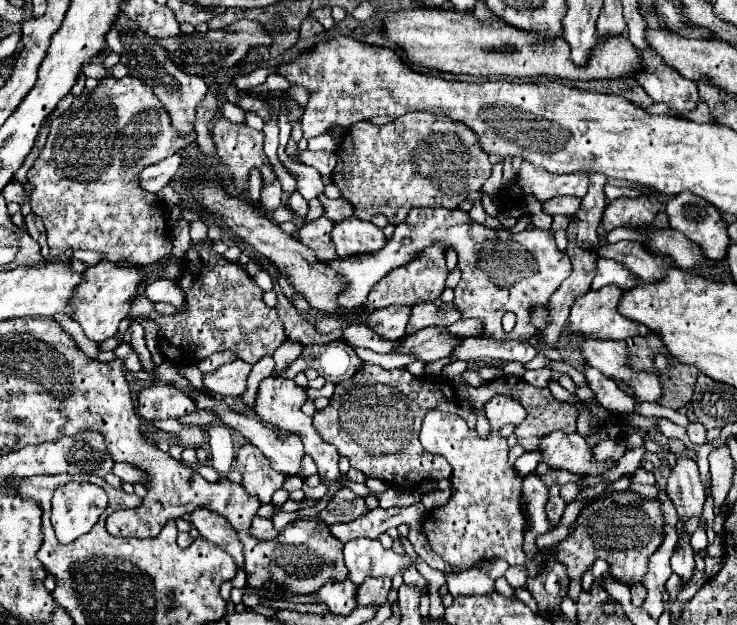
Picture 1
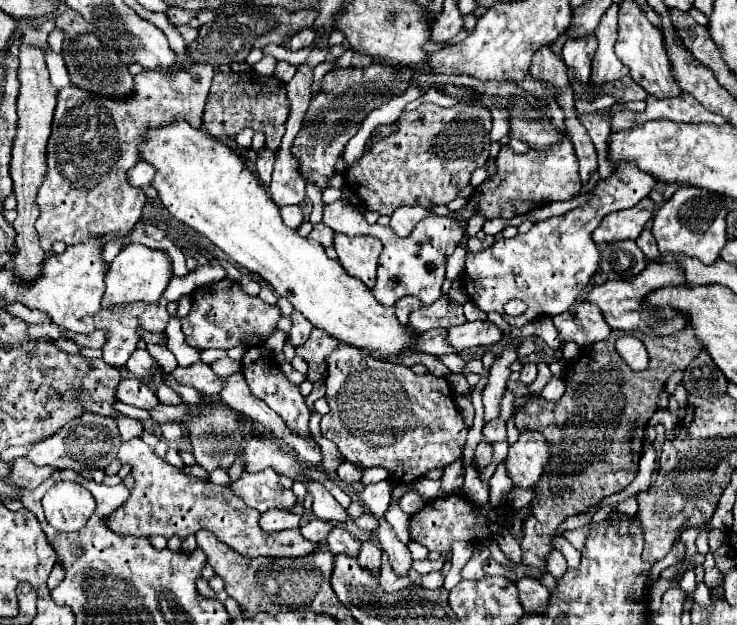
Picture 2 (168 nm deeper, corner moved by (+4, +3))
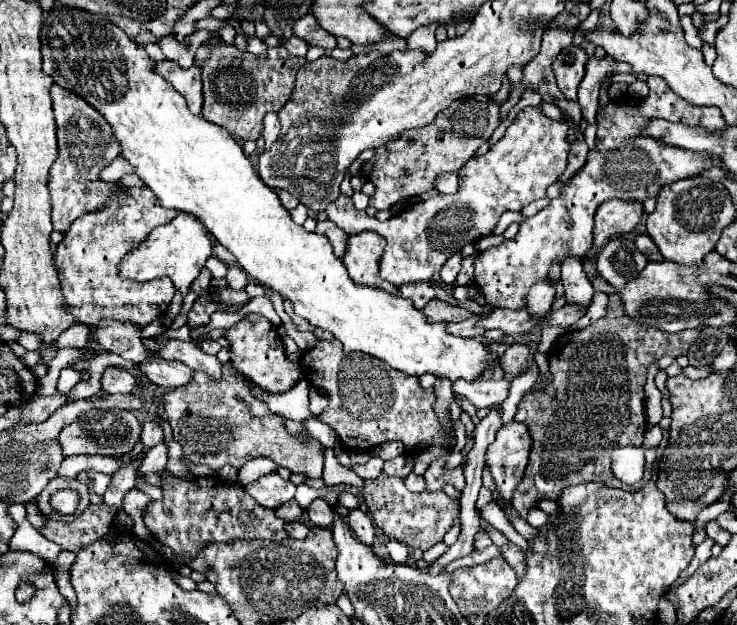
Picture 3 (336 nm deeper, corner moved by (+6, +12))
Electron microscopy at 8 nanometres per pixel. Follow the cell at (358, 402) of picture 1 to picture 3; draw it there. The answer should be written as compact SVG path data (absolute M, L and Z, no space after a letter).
M323 340L311 352L301 356L301 366L305 378L315 386L327 392L329 406L319 414L319 420L329 424L341 442L351 450L371 450L383 442L401 442L405 446L405 454L409 454L417 446L447 446L455 440L455 424L449 418L451 430L445 430L433 410L437 396L435 388L423 388L417 376L409 376L405 372L397 372L389 368L389 364L381 360L373 360L373 356L365 356L363 352L345 352L337 340Z

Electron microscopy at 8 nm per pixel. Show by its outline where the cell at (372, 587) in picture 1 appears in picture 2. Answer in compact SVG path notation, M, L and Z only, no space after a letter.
M367 539L367 541L361 543L359 563L361 563L365 569L377 571L377 569L381 567L381 555L383 555L383 551L373 543L373 539Z

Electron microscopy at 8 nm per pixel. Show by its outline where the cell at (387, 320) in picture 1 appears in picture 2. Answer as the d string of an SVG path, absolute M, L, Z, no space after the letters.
M407 295L407 297L399 299L399 301L395 303L395 307L397 307L397 319L399 319L399 323L401 323L401 325L407 325L409 315L411 315L415 309L423 307L423 303L421 303L417 297Z

